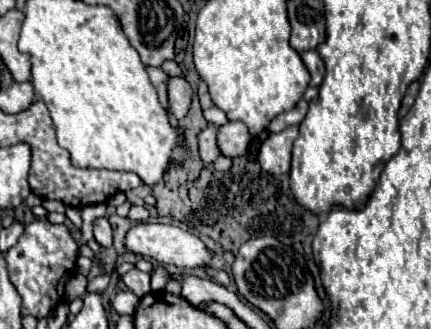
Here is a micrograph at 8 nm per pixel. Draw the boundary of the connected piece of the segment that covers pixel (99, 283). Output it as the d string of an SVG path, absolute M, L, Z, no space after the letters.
M111 273L98 276L88 283L87 293L97 292L101 294L108 286L111 278Z

